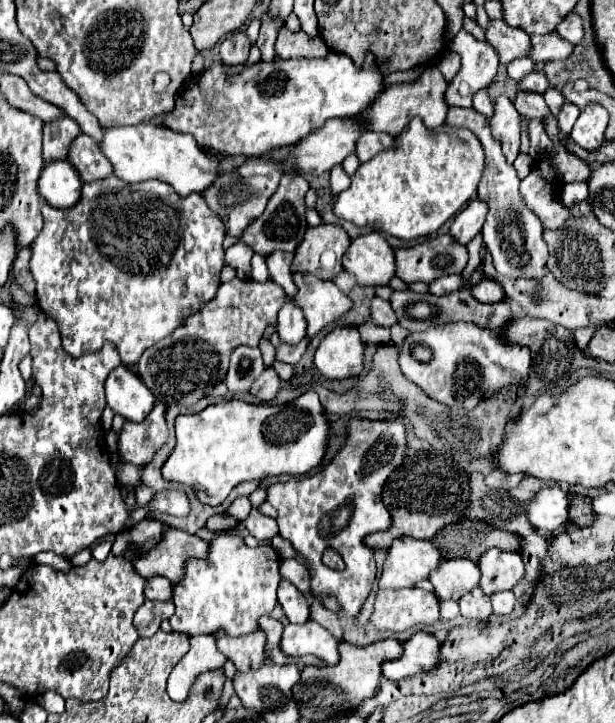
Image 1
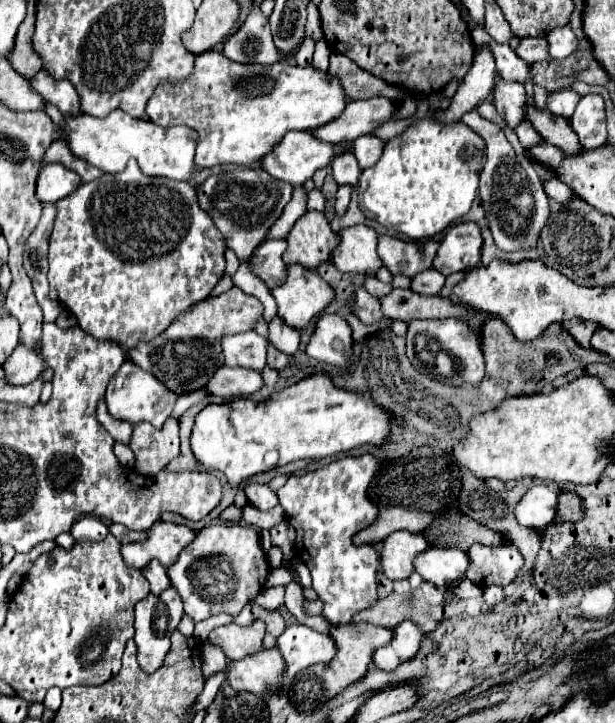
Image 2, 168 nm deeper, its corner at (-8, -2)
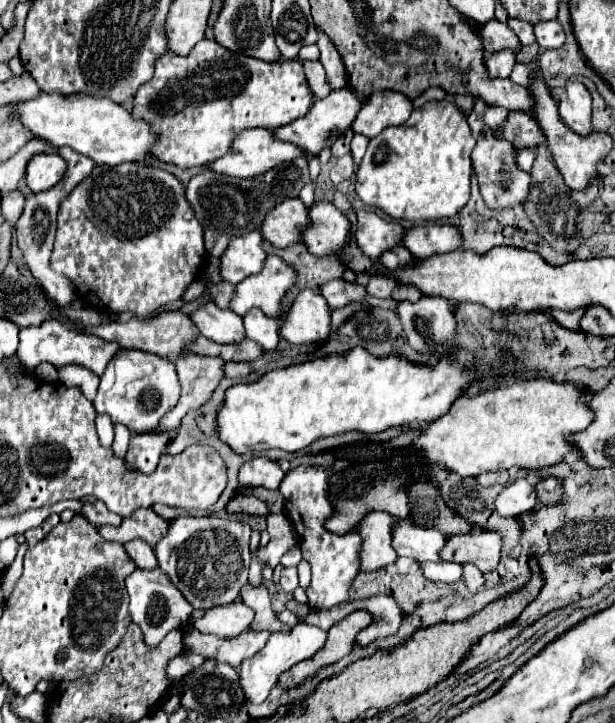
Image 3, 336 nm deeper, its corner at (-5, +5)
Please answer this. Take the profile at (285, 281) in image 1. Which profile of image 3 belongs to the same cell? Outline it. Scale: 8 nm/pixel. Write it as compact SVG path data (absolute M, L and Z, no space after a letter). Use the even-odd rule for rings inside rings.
M252 231L250 235L242 235L226 247L220 257L220 277L232 285L240 283L244 277L254 275L262 269L266 259L264 239L260 231Z

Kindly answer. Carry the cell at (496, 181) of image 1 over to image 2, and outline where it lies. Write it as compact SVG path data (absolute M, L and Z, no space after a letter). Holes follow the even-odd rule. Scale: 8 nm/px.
M477 110L465 114L461 122L475 130L487 144L487 162L481 172L479 196L497 248L505 252L537 248L541 230L549 220L549 198L539 182L539 176L531 168L531 162L527 158L519 158L505 132L497 124L481 118Z

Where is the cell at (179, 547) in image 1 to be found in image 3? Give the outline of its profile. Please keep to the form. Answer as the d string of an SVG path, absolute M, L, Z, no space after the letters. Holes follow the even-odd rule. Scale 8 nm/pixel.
M140 507L138 511L134 511L134 515L130 515L130 519L122 519L118 527L96 525L96 529L108 541L126 543L130 539L142 539L150 547L154 547L154 543L158 543L158 539L166 535L168 521L156 515L150 507Z

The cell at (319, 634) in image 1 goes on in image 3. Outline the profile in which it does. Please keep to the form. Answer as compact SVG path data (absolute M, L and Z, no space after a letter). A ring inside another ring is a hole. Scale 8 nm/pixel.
M298 623L290 633L272 633L262 651L258 651L254 657L248 657L242 661L238 675L240 675L242 691L246 693L246 701L262 703L268 697L270 689L278 683L280 673L288 671L292 665L314 655L318 649L322 649L324 641L326 641L326 631L322 631L314 625L306 625L306 623Z

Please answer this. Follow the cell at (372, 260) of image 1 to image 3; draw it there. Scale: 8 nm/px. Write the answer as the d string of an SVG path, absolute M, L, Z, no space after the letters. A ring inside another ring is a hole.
M314 201L310 223L302 229L302 243L312 255L336 255L346 243L350 223L330 201Z

